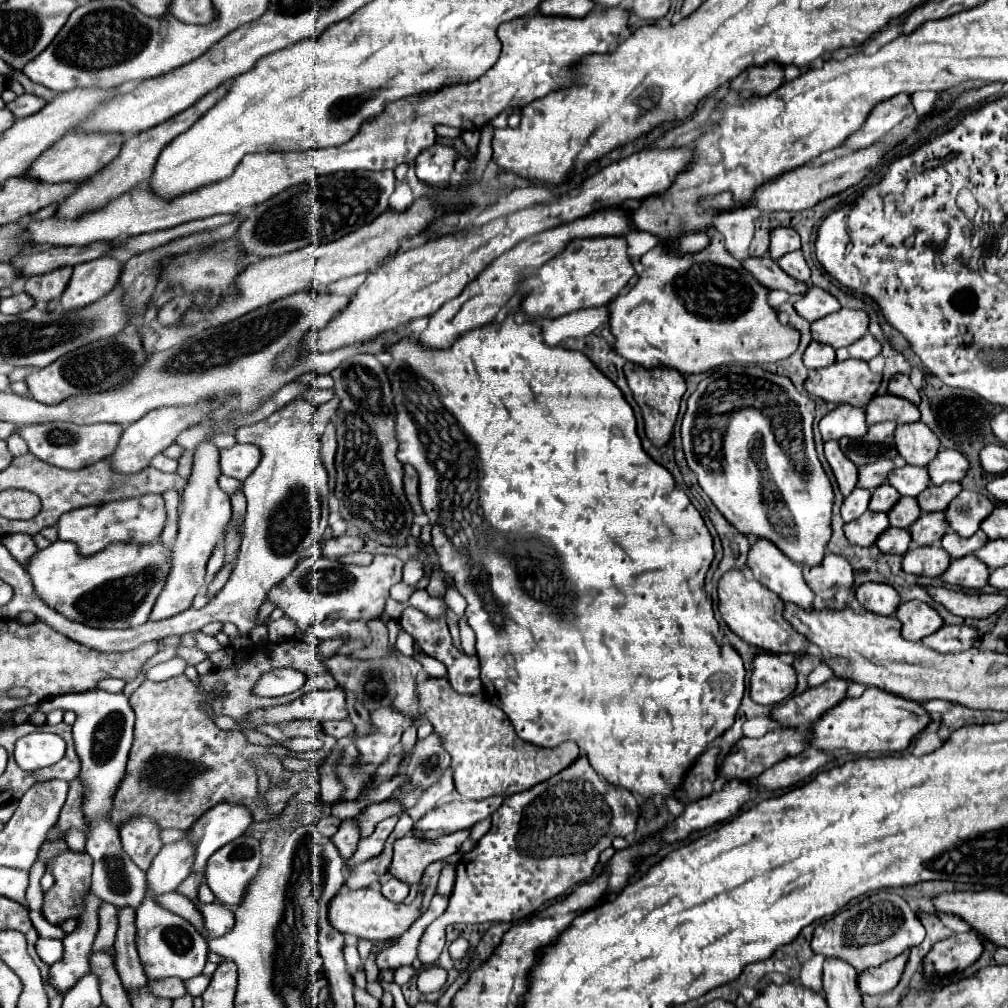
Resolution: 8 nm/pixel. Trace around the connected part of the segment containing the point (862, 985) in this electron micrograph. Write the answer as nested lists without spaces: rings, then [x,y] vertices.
[[[898,955],[896,959],[876,969],[866,969],[864,973],[858,973],[858,989],[868,995],[880,995],[880,993],[892,991],[900,981],[904,963],[906,963],[906,957]]]

